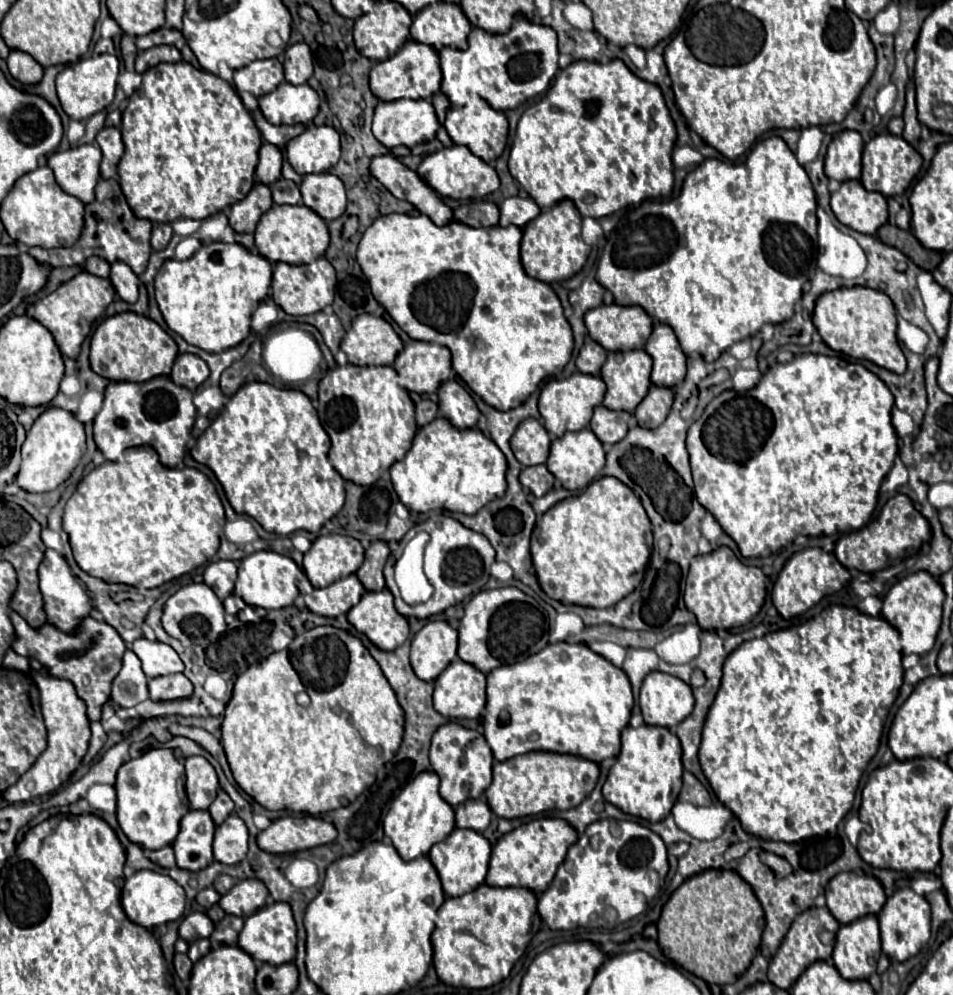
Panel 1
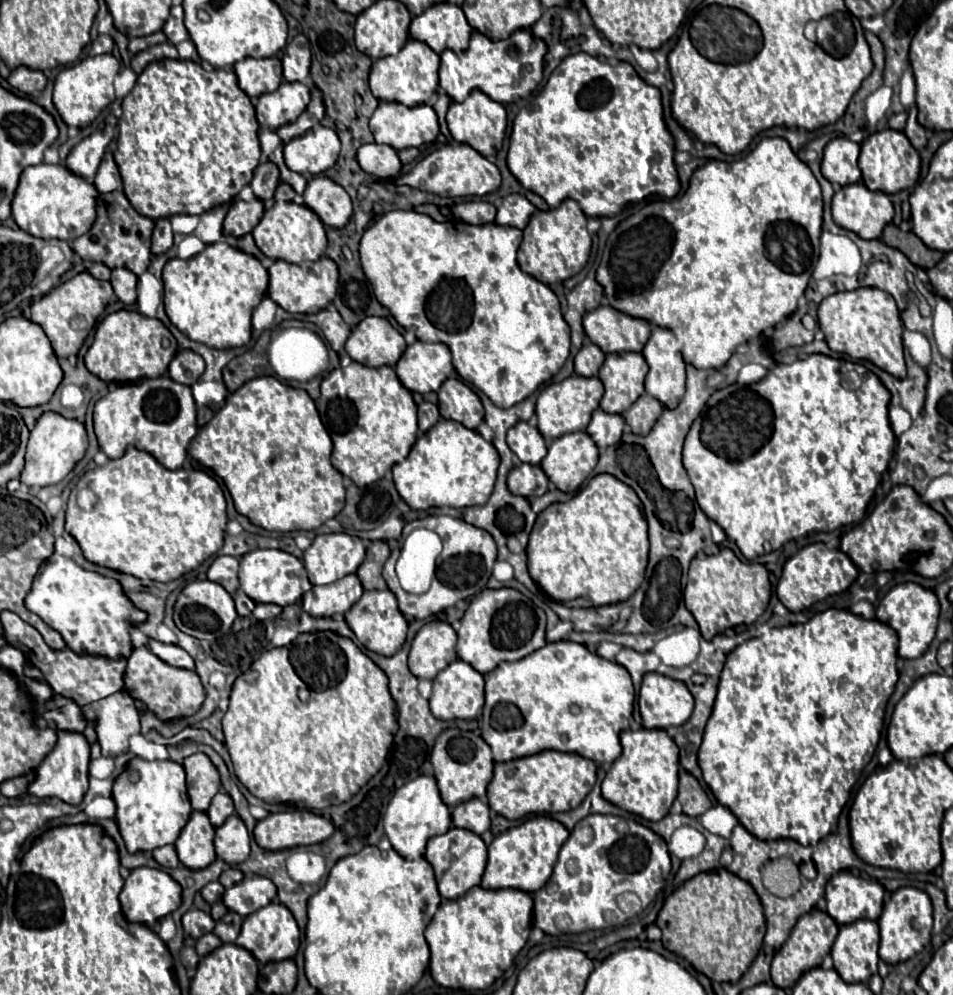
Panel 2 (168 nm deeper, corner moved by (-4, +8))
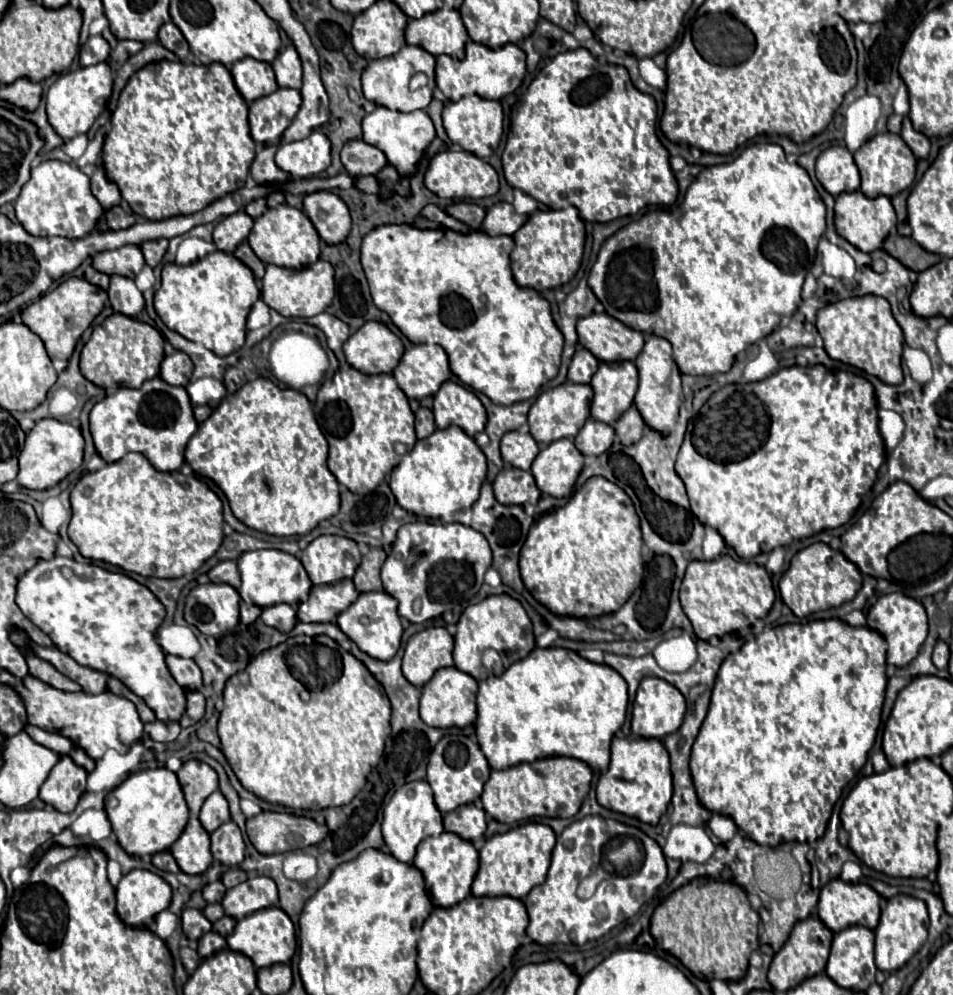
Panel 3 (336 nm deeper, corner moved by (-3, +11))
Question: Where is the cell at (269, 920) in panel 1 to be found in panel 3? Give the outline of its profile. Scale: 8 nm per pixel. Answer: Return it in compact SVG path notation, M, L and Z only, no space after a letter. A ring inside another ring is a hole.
M269 906L263 910L257 910L245 918L241 918L233 930L233 934L227 938L227 944L231 950L241 952L253 960L257 968L289 962L297 950L297 938L295 938L295 926L291 918L277 906Z

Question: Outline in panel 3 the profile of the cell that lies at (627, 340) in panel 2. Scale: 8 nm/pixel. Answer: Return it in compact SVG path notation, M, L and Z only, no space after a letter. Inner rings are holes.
M607 312L585 316L577 322L579 342L603 362L635 360L643 348L643 332L633 330Z

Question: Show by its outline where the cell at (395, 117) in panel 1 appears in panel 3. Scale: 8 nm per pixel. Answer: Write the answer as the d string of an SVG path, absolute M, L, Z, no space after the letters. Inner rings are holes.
M377 106L371 114L363 118L363 140L377 146L379 150L385 152L387 162L393 164L399 174L413 174L417 160L425 152L425 148L431 144L435 138L435 126L425 110L415 110L415 112L395 112L385 106Z

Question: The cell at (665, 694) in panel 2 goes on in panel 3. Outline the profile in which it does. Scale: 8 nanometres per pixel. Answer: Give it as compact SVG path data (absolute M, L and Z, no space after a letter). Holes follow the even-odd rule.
M647 676L641 680L633 702L633 734L663 738L681 726L685 708L685 696L673 684Z

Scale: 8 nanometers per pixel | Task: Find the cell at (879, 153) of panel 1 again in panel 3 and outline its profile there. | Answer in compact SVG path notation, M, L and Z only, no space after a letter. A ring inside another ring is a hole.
M891 132L875 134L853 154L853 158L861 174L861 192L869 198L877 198L881 194L891 198L901 190L909 188L915 180L917 158L913 156L913 152L909 152L909 146L901 140L899 134L891 134Z

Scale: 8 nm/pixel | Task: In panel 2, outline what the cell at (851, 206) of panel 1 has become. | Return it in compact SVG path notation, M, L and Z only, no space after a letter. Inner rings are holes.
M854 183L836 191L832 217L838 227L870 241L882 237L882 229L894 217L894 205L886 193L870 191L862 183Z

